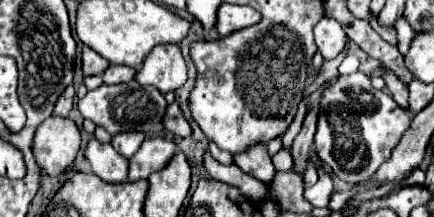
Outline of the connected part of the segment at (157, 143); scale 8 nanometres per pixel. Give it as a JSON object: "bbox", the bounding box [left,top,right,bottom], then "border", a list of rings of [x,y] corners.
{"bbox":[129,137,177,181],"border":[[[147,137],[129,159],[129,181],[147,179],[151,173],[163,169],[175,155],[175,149],[177,145],[169,137]]]}

